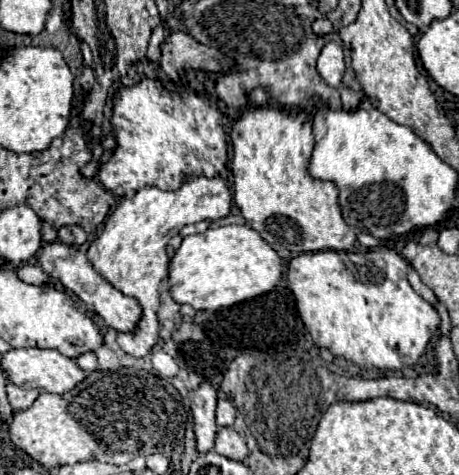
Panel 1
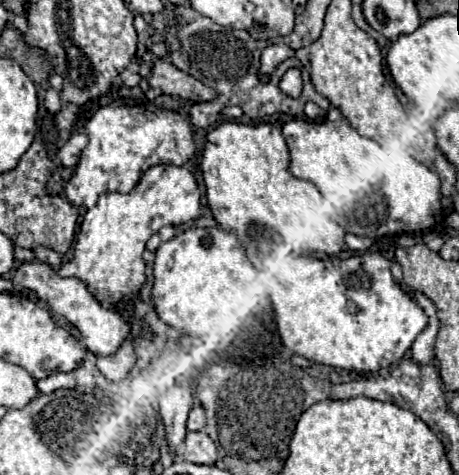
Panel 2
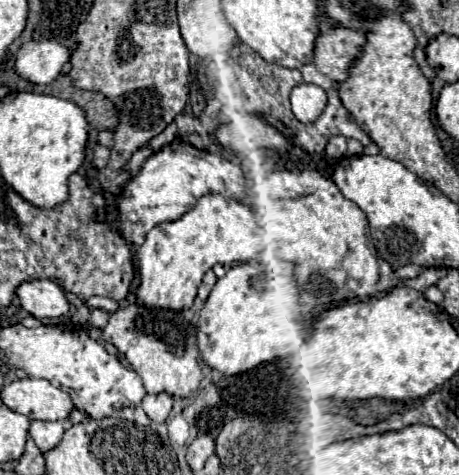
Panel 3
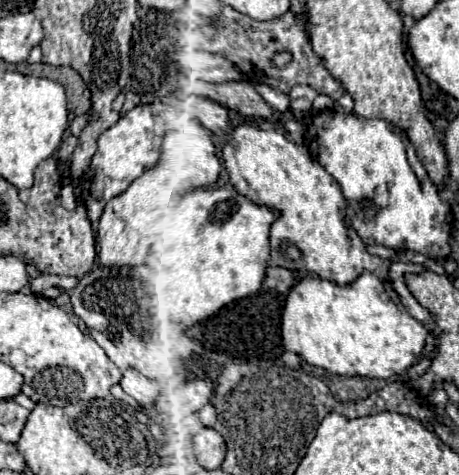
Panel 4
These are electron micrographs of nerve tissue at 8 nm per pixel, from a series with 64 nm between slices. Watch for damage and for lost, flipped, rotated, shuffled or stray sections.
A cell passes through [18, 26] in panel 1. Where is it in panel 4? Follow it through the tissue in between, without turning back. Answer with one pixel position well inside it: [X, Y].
[15, 37]

